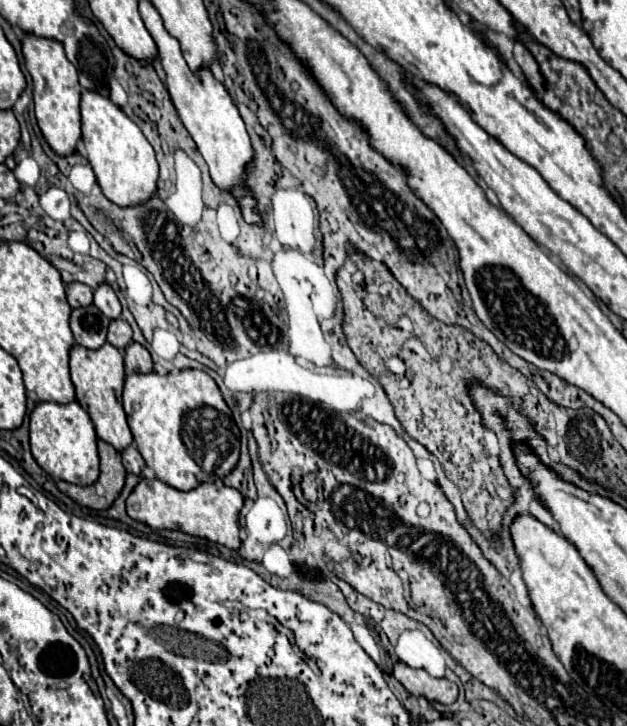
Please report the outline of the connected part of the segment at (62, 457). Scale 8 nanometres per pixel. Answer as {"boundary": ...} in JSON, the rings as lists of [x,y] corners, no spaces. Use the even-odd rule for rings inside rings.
{"boundary":[[[36,403],[30,413],[30,449],[36,463],[52,477],[76,485],[90,485],[98,479],[96,431],[88,413],[76,403]]]}

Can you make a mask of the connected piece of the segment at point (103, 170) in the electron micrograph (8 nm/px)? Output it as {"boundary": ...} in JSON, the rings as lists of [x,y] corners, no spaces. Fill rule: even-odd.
{"boundary":[[[94,91],[82,93],[82,143],[86,147],[88,161],[96,173],[98,185],[108,201],[118,207],[136,207],[152,199],[158,183],[158,161],[152,145],[142,135],[138,125],[126,117],[108,97]]]}

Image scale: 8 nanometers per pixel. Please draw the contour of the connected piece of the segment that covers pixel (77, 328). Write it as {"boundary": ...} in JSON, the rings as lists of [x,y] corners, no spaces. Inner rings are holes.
{"boundary":[[[94,305],[72,309],[72,315],[70,315],[70,327],[76,343],[88,349],[98,349],[106,343],[108,323],[110,319],[104,317],[100,309]]]}

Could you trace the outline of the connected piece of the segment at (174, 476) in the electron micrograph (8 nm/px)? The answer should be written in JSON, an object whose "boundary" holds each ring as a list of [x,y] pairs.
{"boundary":[[[182,369],[168,375],[154,371],[126,375],[122,403],[140,455],[156,477],[170,487],[190,491],[200,483],[222,479],[236,465],[240,433],[208,373]]]}

